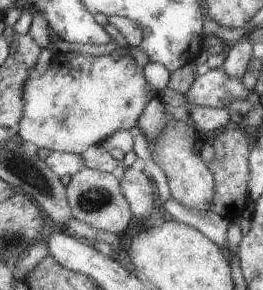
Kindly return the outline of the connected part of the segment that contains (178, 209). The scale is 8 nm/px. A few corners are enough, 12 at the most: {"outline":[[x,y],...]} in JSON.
{"outline":[[161,204],[174,221],[192,226],[226,253],[227,219],[183,207]]}

